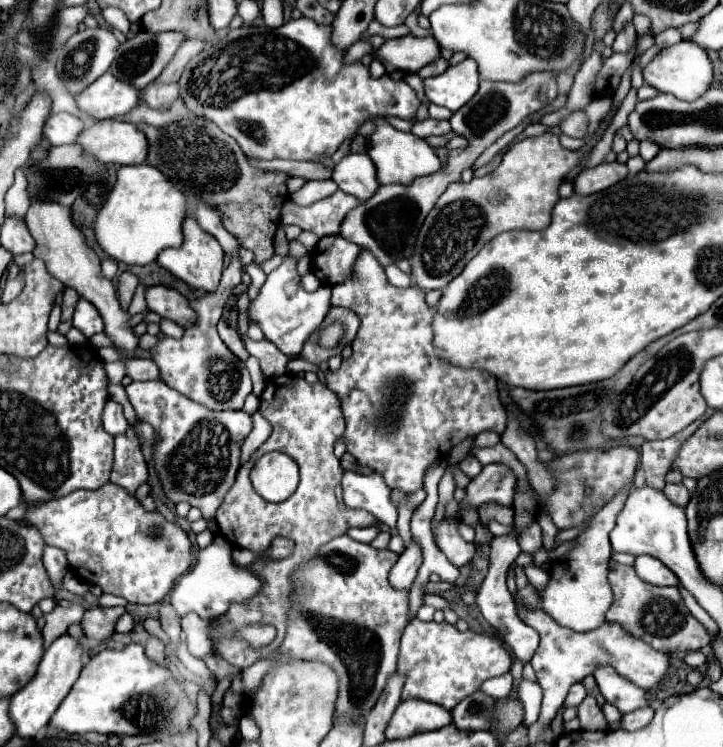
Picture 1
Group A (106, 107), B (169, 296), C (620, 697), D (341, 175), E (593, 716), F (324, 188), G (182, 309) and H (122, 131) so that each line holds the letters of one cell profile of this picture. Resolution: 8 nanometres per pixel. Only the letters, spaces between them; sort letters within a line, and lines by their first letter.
A
B G
C
D
E
F
H

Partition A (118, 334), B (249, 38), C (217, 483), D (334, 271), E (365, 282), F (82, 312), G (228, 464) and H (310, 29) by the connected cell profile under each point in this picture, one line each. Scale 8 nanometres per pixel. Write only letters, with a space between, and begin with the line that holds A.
A
B H
C G
D
E
F

